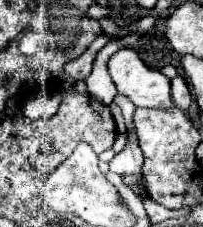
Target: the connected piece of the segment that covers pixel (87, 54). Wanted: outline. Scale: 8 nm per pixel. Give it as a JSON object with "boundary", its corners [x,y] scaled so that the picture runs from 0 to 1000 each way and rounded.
{"boundary":[[[493,145],[493,163],[483,163],[384,260],[355,260],[355,269],[335,269],[335,278],[315,286],[315,313],[345,322],[365,348],[414,357],[414,348],[443,330],[443,313],[453,313],[453,269],[463,269],[473,233],[483,233],[532,181],[542,181],[542,163],[532,163],[522,145]]]}

